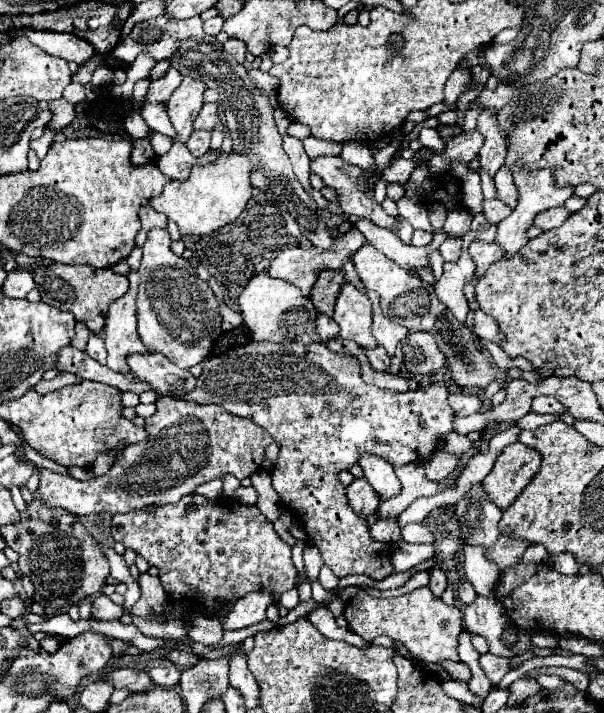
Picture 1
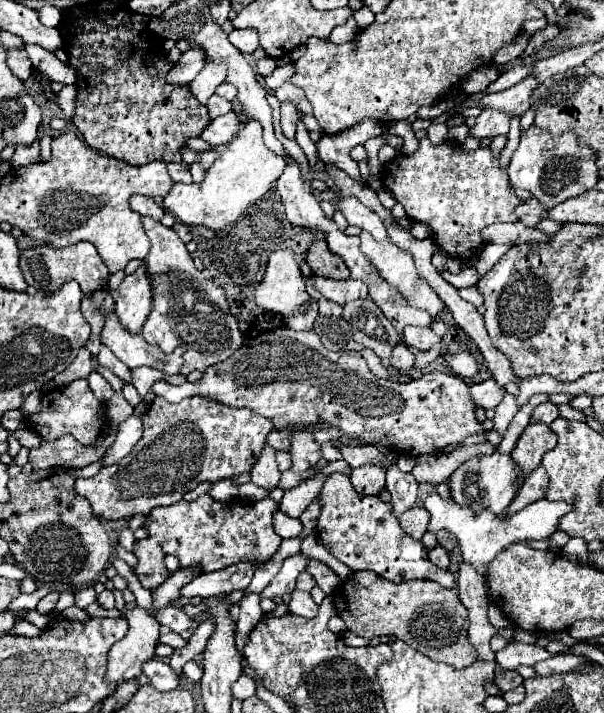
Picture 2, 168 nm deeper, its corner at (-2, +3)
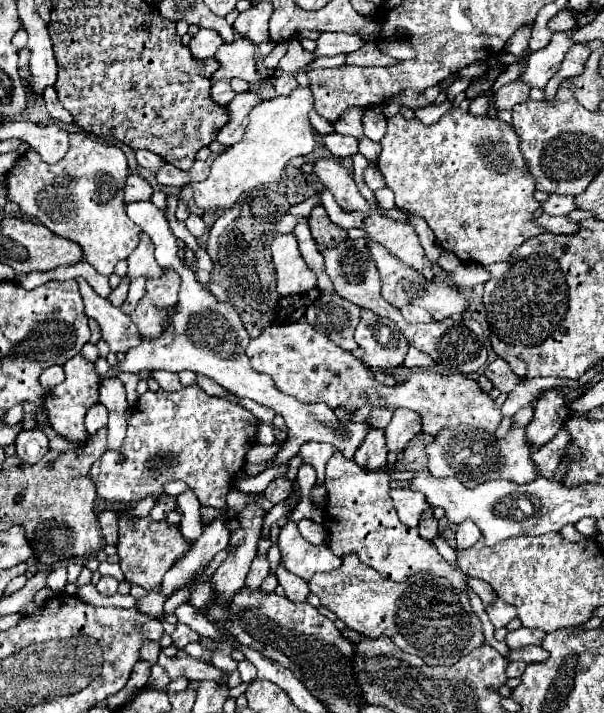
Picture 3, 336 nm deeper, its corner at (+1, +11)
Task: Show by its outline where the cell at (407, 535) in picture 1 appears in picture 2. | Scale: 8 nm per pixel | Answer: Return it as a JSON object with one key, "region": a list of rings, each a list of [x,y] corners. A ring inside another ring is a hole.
{"region":[[[412,507],[412,509],[404,511],[402,515],[398,515],[398,521],[408,535],[422,539],[422,535],[426,533],[426,527],[428,527],[428,511],[424,507]]]}

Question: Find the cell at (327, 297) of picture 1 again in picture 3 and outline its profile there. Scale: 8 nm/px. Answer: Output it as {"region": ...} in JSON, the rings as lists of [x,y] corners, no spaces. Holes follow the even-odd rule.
{"region":[[[315,207],[311,211],[311,215],[309,215],[309,227],[311,227],[311,235],[313,235],[315,243],[323,245],[323,247],[337,245],[337,243],[347,239],[347,231],[337,227],[337,225],[333,225],[323,207]]]}

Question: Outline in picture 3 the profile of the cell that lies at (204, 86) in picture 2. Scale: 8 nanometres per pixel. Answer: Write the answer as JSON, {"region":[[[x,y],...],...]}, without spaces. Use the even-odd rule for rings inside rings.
{"region":[[[235,37],[235,41],[229,45],[223,43],[217,49],[215,59],[219,61],[219,69],[213,73],[211,83],[219,79],[233,79],[233,77],[245,79],[253,85],[263,81],[255,67],[255,45],[245,37]]]}

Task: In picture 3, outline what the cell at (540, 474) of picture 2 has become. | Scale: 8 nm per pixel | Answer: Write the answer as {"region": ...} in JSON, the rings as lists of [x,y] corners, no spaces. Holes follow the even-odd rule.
{"region":[[[561,429],[549,443],[545,443],[543,447],[533,451],[533,461],[537,465],[537,475],[553,481],[553,473],[557,471],[557,465],[563,457],[565,449],[567,449],[567,441],[569,441],[569,437],[567,437],[565,429]]]}

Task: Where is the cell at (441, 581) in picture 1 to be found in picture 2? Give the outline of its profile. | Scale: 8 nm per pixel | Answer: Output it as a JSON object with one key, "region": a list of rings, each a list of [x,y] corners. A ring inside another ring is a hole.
{"region":[[[436,545],[434,549],[430,549],[428,551],[428,557],[430,557],[430,561],[434,563],[434,565],[440,565],[442,569],[448,569],[448,553],[444,551],[444,547],[440,547],[440,545]]]}

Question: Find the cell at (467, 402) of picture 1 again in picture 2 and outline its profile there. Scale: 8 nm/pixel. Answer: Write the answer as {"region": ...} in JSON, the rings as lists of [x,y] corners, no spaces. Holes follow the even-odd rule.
{"region":[[[486,379],[482,383],[472,385],[470,393],[472,393],[472,401],[476,407],[494,409],[502,401],[502,397],[506,395],[506,389],[500,387],[494,379]]]}

